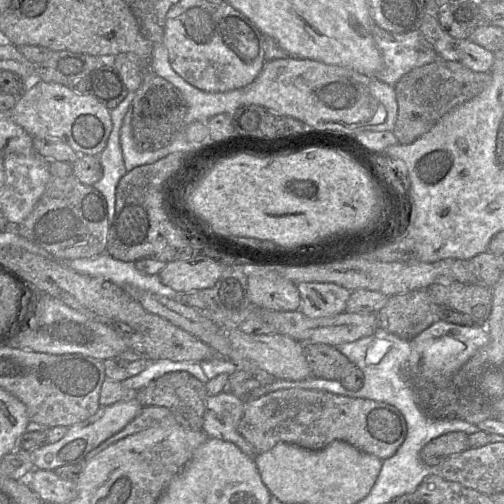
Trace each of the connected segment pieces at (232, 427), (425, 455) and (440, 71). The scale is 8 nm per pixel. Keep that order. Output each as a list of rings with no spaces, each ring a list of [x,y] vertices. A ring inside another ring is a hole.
[[[228,392],[207,396],[202,430],[209,438],[233,443],[245,455],[254,459],[258,452],[238,431],[244,401]]]
[[[448,432],[428,442],[420,451],[420,459],[425,465],[435,467],[451,455],[467,450],[468,441],[469,435],[465,432]]]
[[[441,58],[412,69],[394,85],[398,112],[393,134],[401,144],[413,143],[445,114],[478,95],[490,80],[490,72],[476,72],[460,61],[446,61]]]

